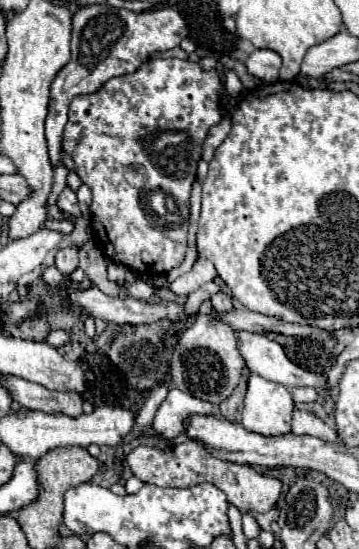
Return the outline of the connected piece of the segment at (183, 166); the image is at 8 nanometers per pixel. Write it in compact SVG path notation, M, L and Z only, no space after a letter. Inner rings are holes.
M154 59L142 63L136 73L110 79L98 93L76 97L70 103L62 147L74 159L82 183L92 191L92 237L110 261L124 263L142 275L166 275L170 269L182 265L188 247L190 187L196 179L196 165L202 155L200 149L206 133L222 119L218 109L221 90L220 77L214 69L202 71L198 63L180 59ZM144 143L150 143L156 149L148 153ZM130 165L146 169L146 181L142 187L134 187L126 181L124 169Z

